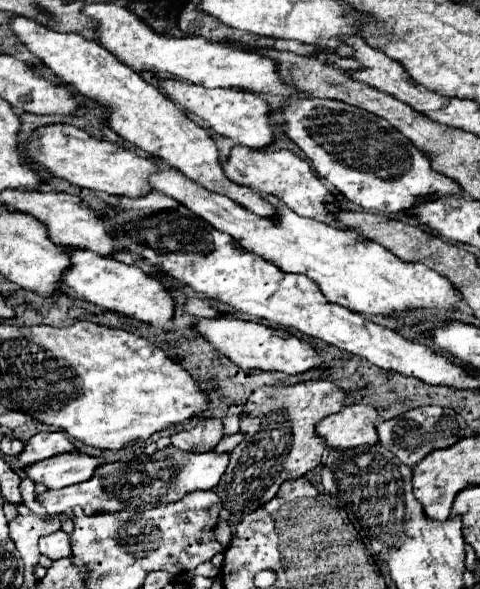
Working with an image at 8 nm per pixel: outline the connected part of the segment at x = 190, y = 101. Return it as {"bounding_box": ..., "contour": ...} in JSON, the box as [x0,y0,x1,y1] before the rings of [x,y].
{"bounding_box":[160,80,274,146],"contour":[[[160,80],[160,88],[162,92],[178,102],[186,112],[202,118],[206,122],[206,126],[210,126],[216,134],[232,138],[234,142],[238,142],[240,146],[268,146],[274,138],[274,128],[272,122],[268,122],[268,104],[254,96],[252,92],[244,92],[244,90],[234,90],[234,88],[204,88],[198,84],[190,84],[190,82],[182,82],[182,80]]]}

